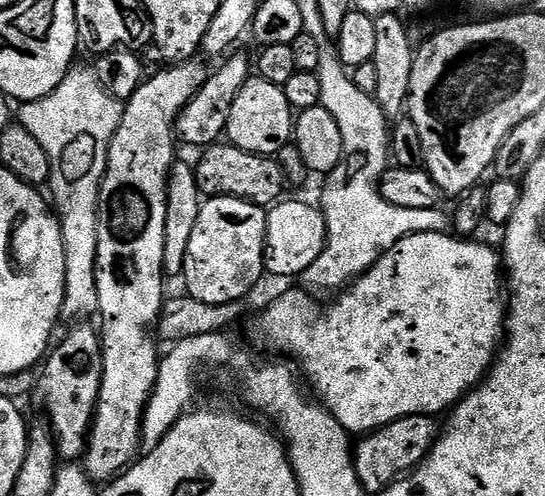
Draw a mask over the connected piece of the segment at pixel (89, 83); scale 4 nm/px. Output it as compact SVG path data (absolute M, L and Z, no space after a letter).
M74 67L68 75L55 87L51 95L38 101L27 101L20 106L21 117L19 124L27 127L43 151L47 151L49 160L49 179L47 189L53 192L52 204L55 206L58 221L61 222L63 235L63 263L65 264L65 294L61 308L61 321L67 323L81 323L92 313L99 310L99 291L97 290L97 252L99 251L99 219L97 218L97 204L101 180L105 177L105 168L109 158L109 144L121 122L122 102L114 97L99 83L97 74L92 68Z

